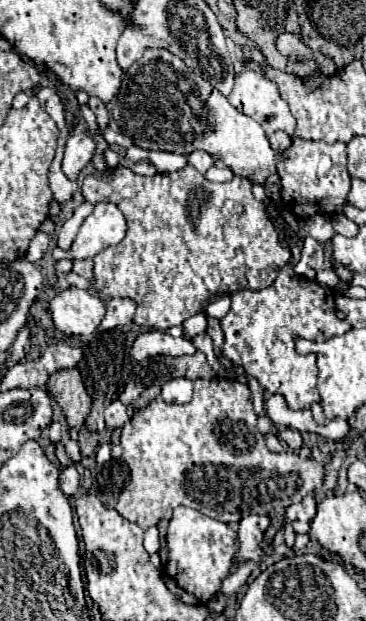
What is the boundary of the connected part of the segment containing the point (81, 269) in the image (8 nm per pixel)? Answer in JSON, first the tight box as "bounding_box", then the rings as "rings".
{"bounding_box":[72,259,94,283],"rings":[[[86,259],[86,261],[72,261],[74,263],[74,273],[82,275],[84,279],[88,279],[90,283],[94,283],[94,261]]]}

